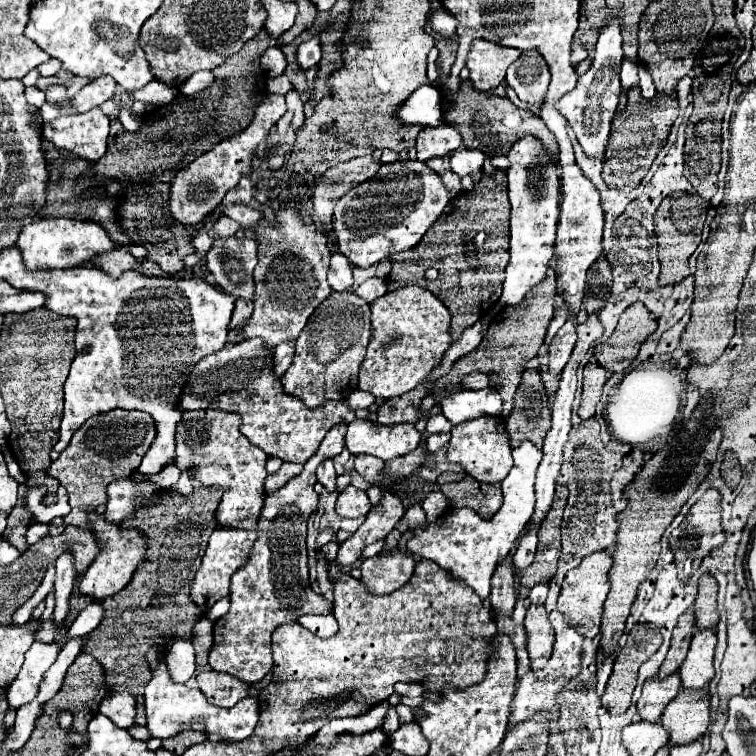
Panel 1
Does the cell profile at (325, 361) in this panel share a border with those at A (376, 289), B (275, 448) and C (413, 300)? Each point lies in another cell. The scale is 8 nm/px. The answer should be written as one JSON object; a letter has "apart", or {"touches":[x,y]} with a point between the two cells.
{"A":{"touches":[361,297]},"B":{"touches":[302,400]},"C":{"touches":[366,346]}}

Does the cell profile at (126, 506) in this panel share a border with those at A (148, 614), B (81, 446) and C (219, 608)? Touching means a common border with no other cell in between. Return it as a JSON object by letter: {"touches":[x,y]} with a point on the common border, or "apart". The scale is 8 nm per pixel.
{"A":{"touches":[130,514]},"B":{"touches":[112,482]},"C":"apart"}

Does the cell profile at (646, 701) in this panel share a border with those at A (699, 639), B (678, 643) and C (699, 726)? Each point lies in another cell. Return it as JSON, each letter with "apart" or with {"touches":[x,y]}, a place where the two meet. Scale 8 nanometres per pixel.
{"A":{"touches":[680,679]},"B":{"touches":[667,675]},"C":{"touches":[669,702]}}

